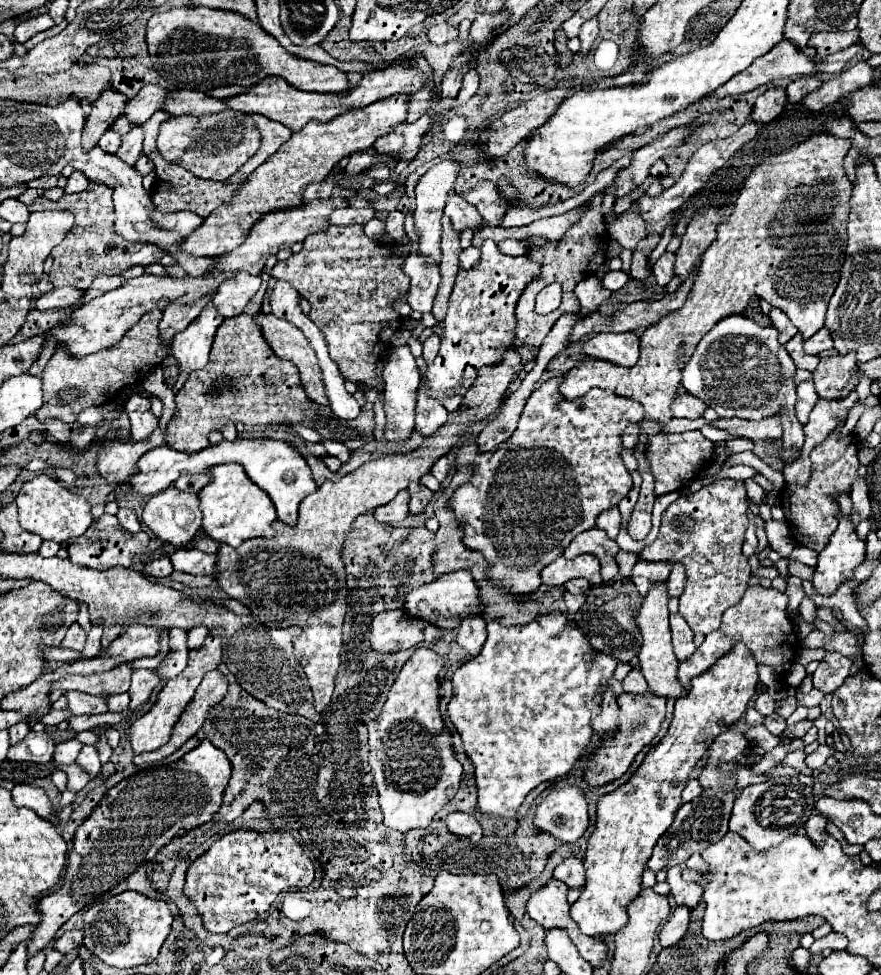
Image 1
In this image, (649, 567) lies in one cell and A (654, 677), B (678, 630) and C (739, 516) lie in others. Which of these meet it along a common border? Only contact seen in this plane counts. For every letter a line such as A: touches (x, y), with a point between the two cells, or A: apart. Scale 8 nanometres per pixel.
A: touches (652, 583)
B: apart
C: touches (655, 560)

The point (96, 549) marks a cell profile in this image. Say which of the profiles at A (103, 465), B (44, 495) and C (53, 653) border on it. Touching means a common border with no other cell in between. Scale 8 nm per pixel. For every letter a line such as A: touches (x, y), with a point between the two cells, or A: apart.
A: apart
B: touches (82, 533)
C: apart

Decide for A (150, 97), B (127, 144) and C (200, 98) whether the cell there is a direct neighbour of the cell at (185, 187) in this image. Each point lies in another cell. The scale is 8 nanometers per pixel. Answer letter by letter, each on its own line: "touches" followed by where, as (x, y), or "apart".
A: touches (151, 116)
B: touches (143, 138)
C: touches (166, 112)

